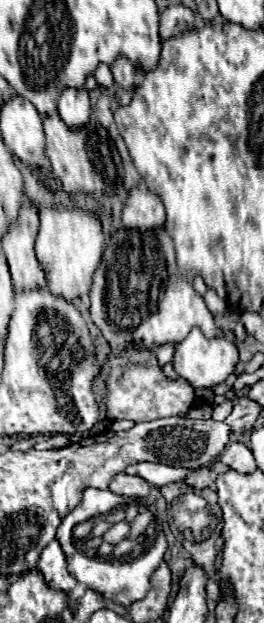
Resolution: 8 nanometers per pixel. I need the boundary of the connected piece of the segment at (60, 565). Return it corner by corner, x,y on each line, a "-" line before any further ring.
56,539
52,543
48,543
48,547
44,547
40,561
38,561
38,569
44,577
44,583
50,589
72,593
72,589
76,587
76,579
72,579
72,575
68,575
66,563
64,563
64,553
60,551
60,543
56,543

